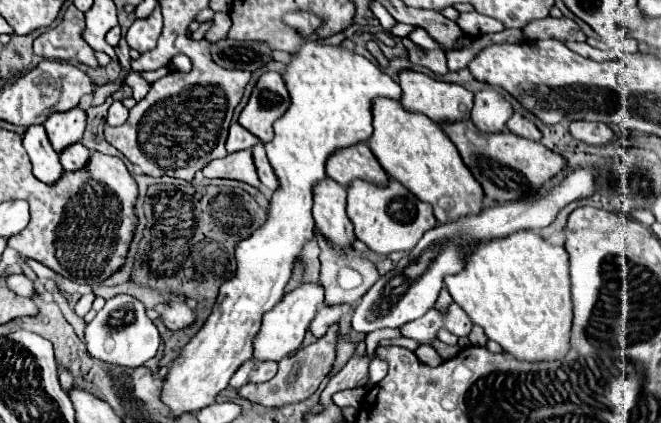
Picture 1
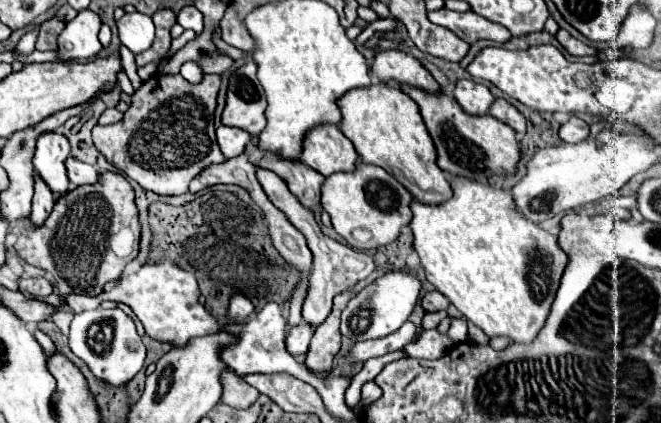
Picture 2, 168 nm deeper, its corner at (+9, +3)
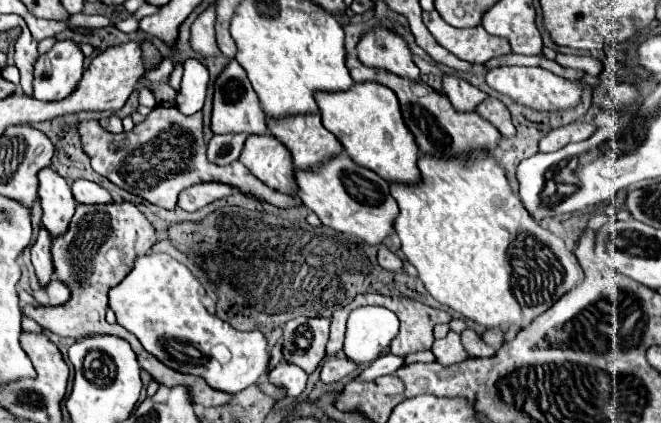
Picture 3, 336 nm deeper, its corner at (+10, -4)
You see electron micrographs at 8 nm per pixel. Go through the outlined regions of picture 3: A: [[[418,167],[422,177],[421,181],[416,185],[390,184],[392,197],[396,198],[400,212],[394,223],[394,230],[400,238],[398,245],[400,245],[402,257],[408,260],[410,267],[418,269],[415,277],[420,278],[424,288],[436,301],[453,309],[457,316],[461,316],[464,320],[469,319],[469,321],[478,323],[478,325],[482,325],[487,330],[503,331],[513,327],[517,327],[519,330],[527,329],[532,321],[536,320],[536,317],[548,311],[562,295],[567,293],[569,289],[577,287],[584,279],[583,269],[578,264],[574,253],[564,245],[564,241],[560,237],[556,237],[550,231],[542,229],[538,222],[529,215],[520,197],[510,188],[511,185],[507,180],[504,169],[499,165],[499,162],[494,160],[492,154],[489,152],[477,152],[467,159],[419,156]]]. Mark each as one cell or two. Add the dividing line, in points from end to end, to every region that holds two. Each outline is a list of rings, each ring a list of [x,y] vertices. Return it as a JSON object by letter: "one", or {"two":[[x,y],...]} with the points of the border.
{"A":"one"}

